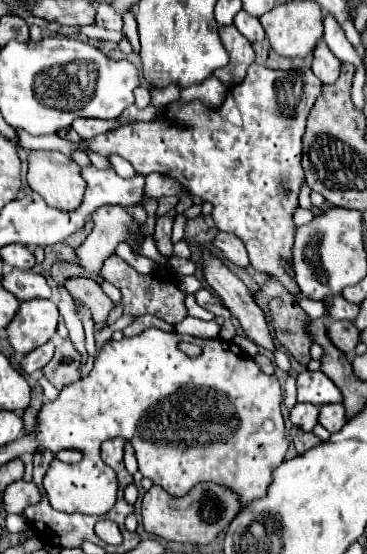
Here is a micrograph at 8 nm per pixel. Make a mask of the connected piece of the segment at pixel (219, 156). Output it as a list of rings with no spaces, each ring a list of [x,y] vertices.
[[[252,64],[248,68],[246,78],[228,90],[228,96],[224,104],[216,110],[208,110],[200,106],[200,102],[192,102],[188,106],[180,106],[178,102],[168,106],[168,118],[156,120],[156,122],[130,122],[120,124],[114,130],[108,130],[104,134],[98,134],[92,140],[86,140],[86,144],[74,144],[64,138],[58,138],[56,134],[48,136],[32,136],[26,130],[16,130],[18,134],[18,146],[24,152],[32,150],[58,150],[62,154],[70,154],[76,148],[90,148],[102,156],[108,154],[120,154],[126,158],[136,172],[140,174],[164,174],[174,180],[178,180],[188,192],[194,196],[204,198],[214,206],[212,218],[218,230],[236,234],[248,248],[250,264],[254,270],[264,272],[272,278],[276,278],[298,302],[298,284],[288,274],[288,268],[284,264],[292,264],[292,244],[294,244],[294,232],[296,224],[292,220],[296,208],[298,208],[298,194],[304,180],[302,170],[302,134],[306,128],[306,118],[310,108],[314,106],[316,98],[320,96],[322,82],[314,76],[310,68],[294,68],[294,70],[270,70],[260,64]]]

